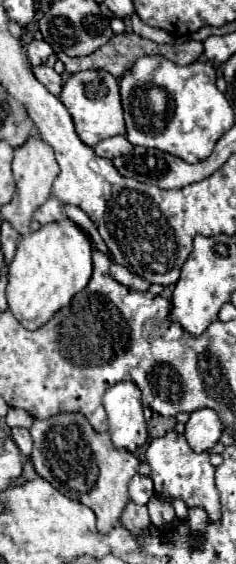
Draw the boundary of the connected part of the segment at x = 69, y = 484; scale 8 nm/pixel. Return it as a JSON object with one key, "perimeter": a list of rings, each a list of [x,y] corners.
{"perimeter":[[[60,412],[54,414],[46,420],[34,420],[32,428],[32,442],[34,442],[34,450],[32,450],[32,464],[34,470],[40,478],[44,478],[46,482],[50,482],[56,490],[60,490],[64,496],[78,500],[82,504],[86,504],[88,508],[94,510],[96,518],[98,518],[98,532],[106,534],[110,532],[114,526],[120,524],[120,514],[128,502],[128,484],[132,480],[132,476],[138,470],[138,458],[124,448],[116,448],[110,440],[108,432],[96,432],[90,422],[86,420],[84,414],[70,414],[70,412]]]}

